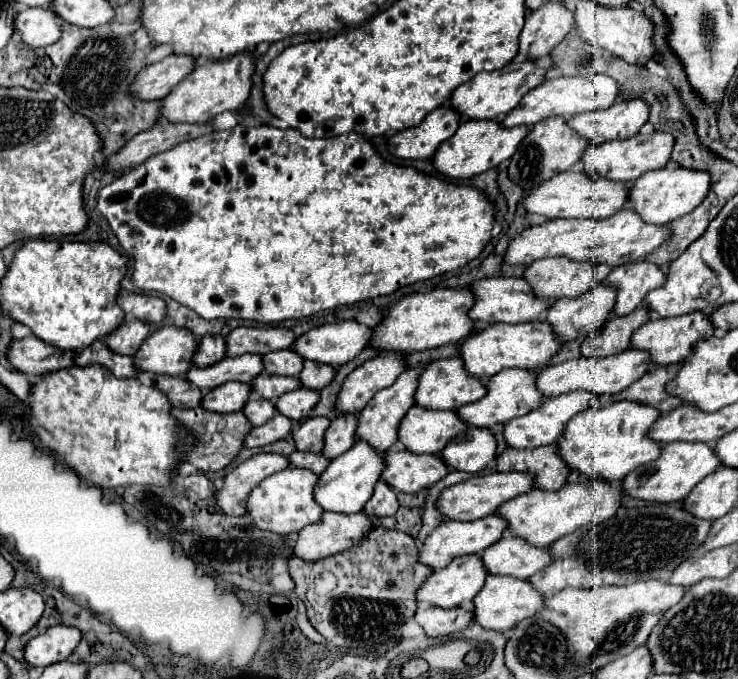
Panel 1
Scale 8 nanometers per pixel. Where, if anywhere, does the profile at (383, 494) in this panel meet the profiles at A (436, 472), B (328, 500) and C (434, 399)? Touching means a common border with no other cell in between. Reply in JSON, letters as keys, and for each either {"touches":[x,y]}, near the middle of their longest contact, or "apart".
{"A":{"touches":[389,485]},"B":{"touches":[371,494]},"C":"apart"}

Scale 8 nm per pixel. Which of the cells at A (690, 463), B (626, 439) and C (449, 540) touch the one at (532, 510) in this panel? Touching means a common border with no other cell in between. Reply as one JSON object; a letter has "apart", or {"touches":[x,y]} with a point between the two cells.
{"A":{"touches":[623,489]},"B":{"touches":[597,478]},"C":{"touches":[503,519]}}

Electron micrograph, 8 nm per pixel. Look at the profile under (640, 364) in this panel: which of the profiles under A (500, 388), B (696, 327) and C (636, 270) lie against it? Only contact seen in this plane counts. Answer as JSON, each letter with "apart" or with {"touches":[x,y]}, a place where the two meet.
{"A":{"touches":[537,386]},"B":{"touches":[644,352]},"C":"apart"}

